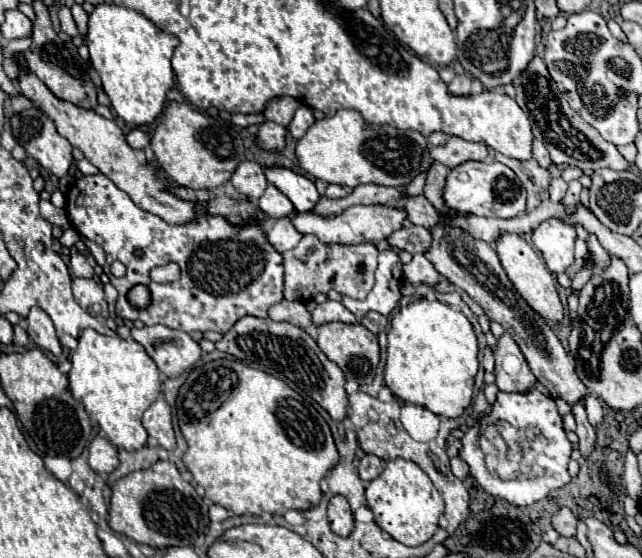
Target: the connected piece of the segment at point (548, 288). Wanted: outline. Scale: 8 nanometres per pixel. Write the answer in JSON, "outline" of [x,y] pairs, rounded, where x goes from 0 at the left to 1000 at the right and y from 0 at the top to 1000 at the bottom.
{"outline":[[[780,416],[780,419],[777,419],[777,427],[771,430],[771,452],[777,455],[780,477],[787,480],[793,502],[799,505],[802,520],[815,530],[815,538],[818,538],[833,559],[840,559],[849,573],[855,573],[855,577],[861,577],[861,581],[874,577],[874,570],[877,570],[877,548],[874,548],[868,516],[864,516],[864,498],[861,498],[861,491],[852,484],[849,466],[840,459],[840,452],[833,452],[833,448],[827,444],[827,437],[824,437],[815,423],[799,419],[799,416]]]}

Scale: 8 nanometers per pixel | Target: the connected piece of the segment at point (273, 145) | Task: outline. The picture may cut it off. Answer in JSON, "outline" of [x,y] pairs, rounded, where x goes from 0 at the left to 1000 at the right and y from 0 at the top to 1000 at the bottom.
{"outline":[[[410,219],[397,240],[397,258],[410,269],[441,269],[447,254],[447,229],[428,222],[428,219]]]}

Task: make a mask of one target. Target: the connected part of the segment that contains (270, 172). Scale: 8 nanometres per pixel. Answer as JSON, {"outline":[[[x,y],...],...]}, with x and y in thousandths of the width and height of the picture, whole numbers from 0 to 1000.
{"outline":[[[416,301],[413,315],[425,333],[431,333],[456,362],[463,380],[488,376],[500,355],[491,330],[481,319],[460,312],[447,301]]]}

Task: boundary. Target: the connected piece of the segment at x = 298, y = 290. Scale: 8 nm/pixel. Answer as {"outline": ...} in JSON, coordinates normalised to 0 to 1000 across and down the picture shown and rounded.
{"outline":[[[472,423],[469,434],[441,455],[441,530],[444,538],[469,538],[481,541],[494,527],[509,527],[512,520],[525,520],[534,530],[569,534],[584,505],[587,480],[587,444],[578,434],[565,434],[556,441],[506,441],[494,434],[488,423]]]}

